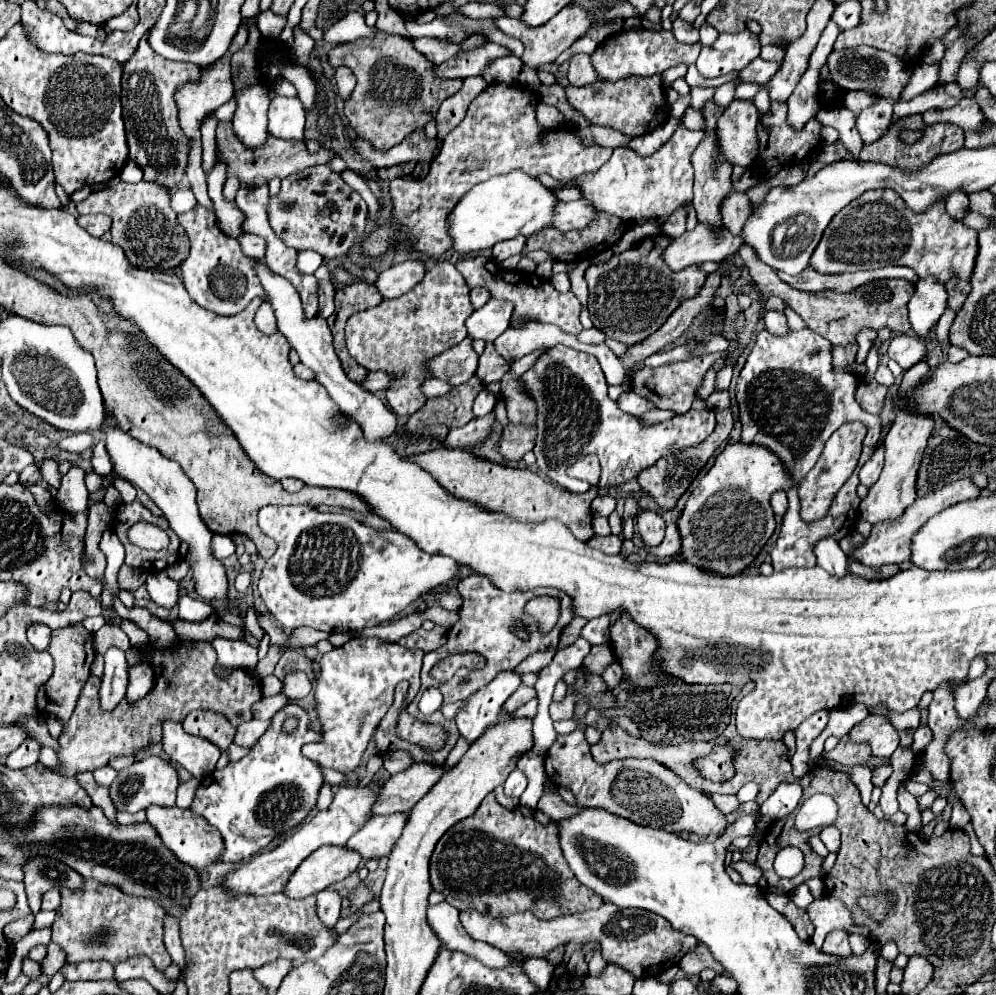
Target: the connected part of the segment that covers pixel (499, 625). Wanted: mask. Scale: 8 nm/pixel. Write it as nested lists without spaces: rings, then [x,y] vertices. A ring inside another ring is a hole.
[[[468,575],[464,577],[460,583],[458,583],[458,591],[462,595],[462,607],[460,607],[460,619],[454,627],[450,627],[448,631],[448,643],[432,653],[426,653],[424,655],[424,667],[422,667],[422,687],[416,695],[416,699],[406,707],[408,711],[412,711],[412,715],[420,717],[420,719],[426,719],[428,723],[446,723],[446,717],[436,711],[432,713],[430,717],[424,717],[420,711],[418,711],[418,699],[422,695],[422,691],[430,685],[434,685],[434,679],[430,677],[430,669],[434,663],[438,663],[440,659],[444,657],[450,657],[450,655],[458,655],[458,653],[468,653],[468,651],[474,651],[478,655],[482,655],[486,659],[486,665],[482,669],[472,669],[468,671],[470,675],[470,681],[466,685],[460,685],[458,681],[446,681],[446,683],[438,683],[440,691],[444,693],[444,703],[454,703],[458,699],[466,699],[470,697],[472,693],[476,693],[480,687],[488,685],[500,671],[508,671],[508,669],[514,669],[520,661],[524,661],[528,655],[536,653],[536,651],[546,651],[546,649],[556,649],[558,647],[558,639],[560,639],[560,633],[562,629],[572,621],[572,611],[568,611],[568,597],[562,595],[560,599],[560,607],[562,607],[562,615],[558,617],[558,623],[556,627],[550,631],[550,633],[540,633],[534,625],[534,621],[530,617],[526,617],[526,611],[524,611],[524,605],[532,599],[532,597],[538,597],[538,595],[548,595],[548,589],[546,587],[540,587],[536,591],[526,591],[526,593],[504,593],[496,587],[492,587],[492,583],[488,579],[484,579],[482,575]],[[514,619],[522,619],[526,625],[530,625],[530,639],[528,641],[522,641],[518,639],[512,631],[510,631],[510,623]]]

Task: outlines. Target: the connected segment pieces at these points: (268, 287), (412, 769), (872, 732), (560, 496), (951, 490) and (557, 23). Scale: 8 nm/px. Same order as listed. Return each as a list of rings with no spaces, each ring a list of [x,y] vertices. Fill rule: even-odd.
[[[256,261],[254,269],[256,269],[256,275],[262,283],[262,289],[268,295],[268,303],[272,305],[272,309],[276,313],[278,331],[296,349],[296,353],[300,355],[300,361],[316,373],[316,381],[326,387],[326,391],[340,405],[340,409],[350,413],[360,423],[366,439],[370,439],[370,441],[372,439],[388,439],[396,429],[396,415],[392,415],[392,411],[388,411],[384,401],[380,401],[376,395],[368,395],[368,391],[364,391],[358,383],[354,383],[346,377],[346,373],[342,371],[340,359],[338,359],[338,355],[332,347],[332,335],[330,335],[330,329],[328,329],[326,321],[320,319],[320,317],[308,319],[304,315],[302,301],[300,301],[298,291],[294,289],[294,285],[288,279],[284,279],[280,275],[276,275],[274,271],[270,271],[266,263]]]
[[[414,763],[408,769],[392,775],[380,787],[378,799],[372,805],[372,815],[410,813],[440,777],[442,767],[432,767],[426,763]]]
[[[870,713],[864,723],[858,723],[856,727],[852,727],[850,731],[852,741],[866,741],[872,747],[872,755],[874,757],[890,757],[894,753],[894,749],[898,747],[900,739],[896,729],[882,717]]]
[[[432,449],[420,455],[410,457],[416,461],[424,471],[428,471],[450,495],[456,495],[460,499],[472,499],[474,503],[480,503],[482,507],[488,507],[492,511],[504,511],[506,515],[512,515],[512,519],[524,519],[524,521],[544,521],[550,517],[560,519],[566,523],[566,527],[580,539],[588,541],[592,531],[592,511],[590,503],[598,495],[598,479],[600,479],[600,463],[596,455],[586,455],[572,463],[566,473],[570,477],[584,479],[592,487],[586,493],[570,493],[562,489],[560,485],[542,479],[540,475],[532,473],[530,469],[512,469],[502,467],[484,459],[478,459],[474,455],[464,453],[462,449]]]
[[[960,479],[956,483],[950,483],[948,487],[942,487],[940,491],[932,491],[932,495],[926,495],[924,499],[916,499],[904,513],[902,517],[898,519],[892,519],[892,521],[882,521],[882,523],[876,523],[872,527],[872,533],[870,537],[860,545],[860,547],[854,547],[852,549],[852,555],[850,559],[866,565],[866,567],[882,567],[884,563],[904,563],[908,561],[908,543],[912,539],[912,535],[924,525],[924,521],[928,521],[932,515],[960,503],[960,501],[966,501],[966,499],[974,499],[980,495],[980,489],[968,481],[968,479]]]
[[[570,3],[568,7],[564,7],[564,9],[560,11],[560,15],[554,15],[544,27],[532,27],[532,29],[530,29],[530,27],[520,25],[520,19],[508,19],[508,17],[498,17],[498,19],[494,19],[494,27],[500,29],[500,31],[504,31],[504,33],[510,35],[510,37],[520,39],[520,41],[524,43],[522,63],[524,63],[526,67],[538,69],[538,67],[542,67],[542,65],[546,65],[546,63],[552,63],[564,49],[568,49],[576,39],[580,39],[580,37],[590,29],[590,25],[592,25],[594,21],[598,21],[594,13],[586,11],[586,9],[580,7],[578,3]]]

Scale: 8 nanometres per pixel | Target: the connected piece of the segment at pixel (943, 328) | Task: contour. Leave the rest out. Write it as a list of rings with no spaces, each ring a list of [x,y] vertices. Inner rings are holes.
[[[948,307],[948,309],[944,311],[944,314],[939,319],[937,326],[935,327],[934,330],[937,340],[939,342],[939,346],[943,346],[944,344],[950,345],[948,339],[948,331],[952,325],[952,321],[954,320],[955,315],[956,311]]]

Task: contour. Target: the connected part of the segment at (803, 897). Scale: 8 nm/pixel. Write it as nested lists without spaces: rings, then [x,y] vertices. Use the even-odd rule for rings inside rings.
[[[803,883],[796,887],[792,892],[791,899],[797,907],[806,909],[814,900],[814,897],[811,895],[808,886]]]

